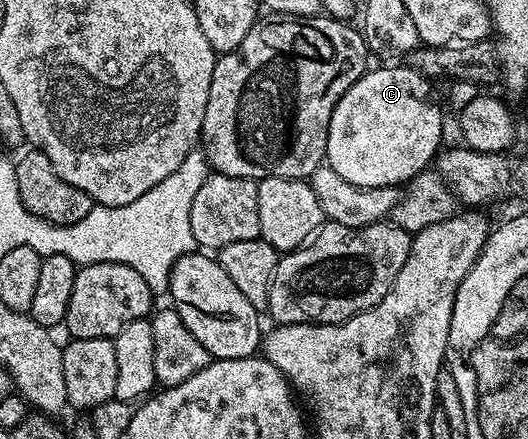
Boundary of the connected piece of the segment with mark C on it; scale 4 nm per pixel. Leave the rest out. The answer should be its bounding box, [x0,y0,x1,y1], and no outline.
[326,64,444,189]

